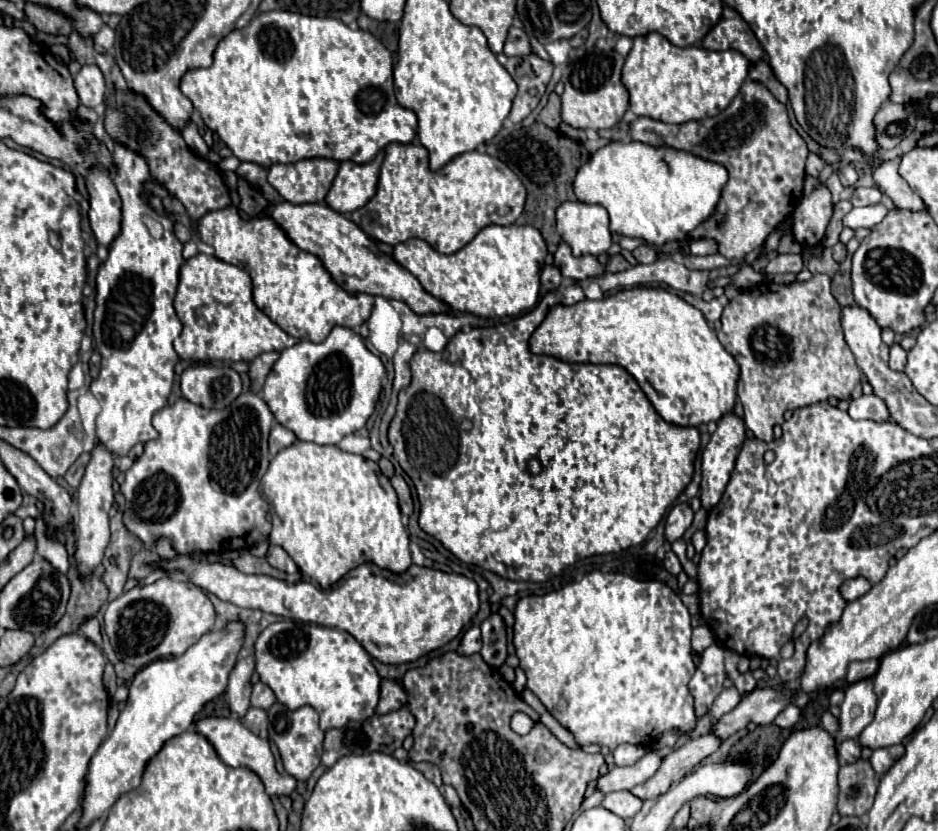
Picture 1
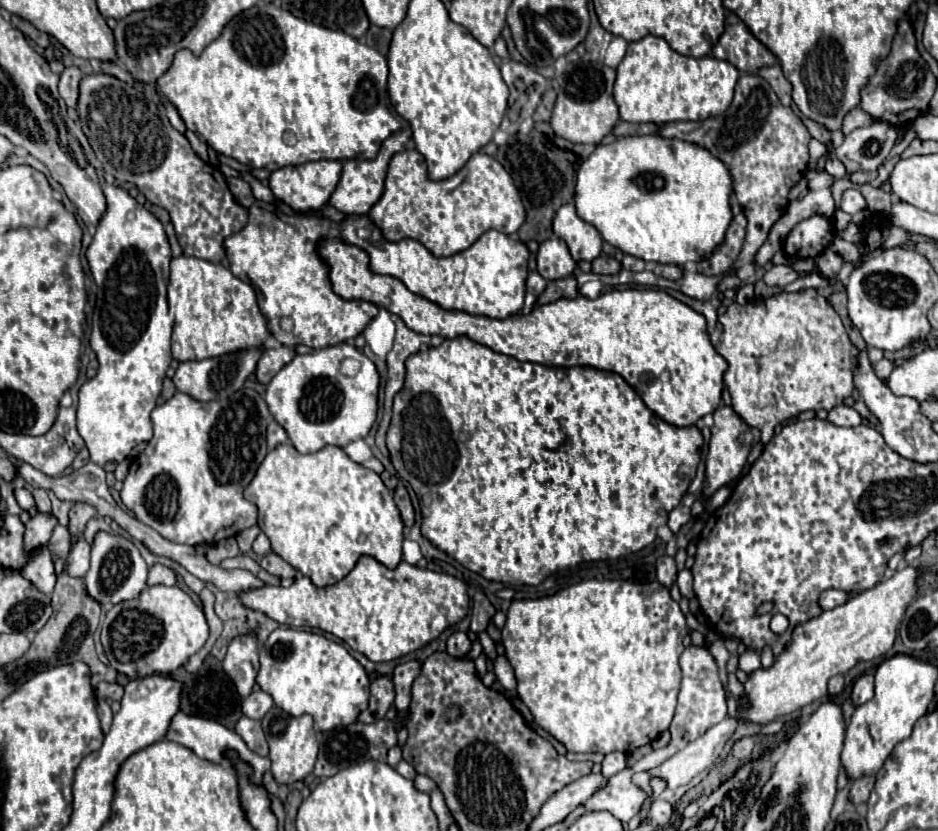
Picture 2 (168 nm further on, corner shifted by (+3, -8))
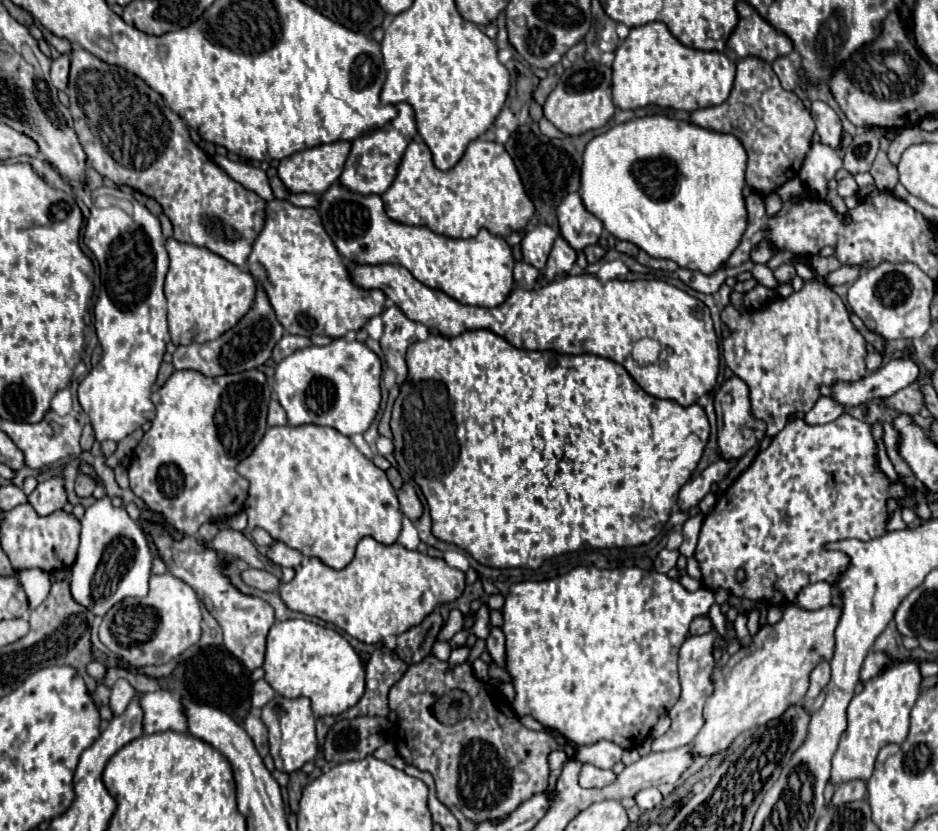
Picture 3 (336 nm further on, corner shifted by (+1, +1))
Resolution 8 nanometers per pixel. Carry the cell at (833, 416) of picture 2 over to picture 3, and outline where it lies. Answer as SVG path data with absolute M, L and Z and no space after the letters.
M822 396L814 408L804 416L804 420L808 424L828 424L832 420L836 420L838 416L842 416L846 412L846 406L842 406L840 402L836 402L834 398Z

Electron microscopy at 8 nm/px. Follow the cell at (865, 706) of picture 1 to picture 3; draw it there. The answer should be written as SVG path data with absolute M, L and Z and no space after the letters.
M870 652L862 664L862 672L860 672L860 682L866 684L872 676L876 676L878 672L882 672L888 666L890 658L884 652Z

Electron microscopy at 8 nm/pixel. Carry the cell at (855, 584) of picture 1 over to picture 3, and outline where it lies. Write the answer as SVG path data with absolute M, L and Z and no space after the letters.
M828 582L808 584L796 598L796 604L804 610L818 610L832 602L832 586Z

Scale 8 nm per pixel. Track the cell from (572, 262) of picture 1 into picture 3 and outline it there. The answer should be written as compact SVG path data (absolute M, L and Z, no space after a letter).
M536 226L532 228L526 238L522 240L522 252L524 252L524 260L528 264L532 264L536 270L544 272L546 268L546 260L550 256L550 250L552 250L552 244L556 240L558 232L550 226Z

